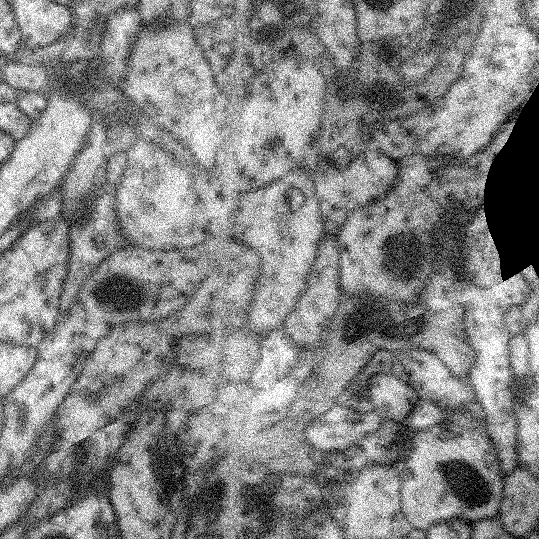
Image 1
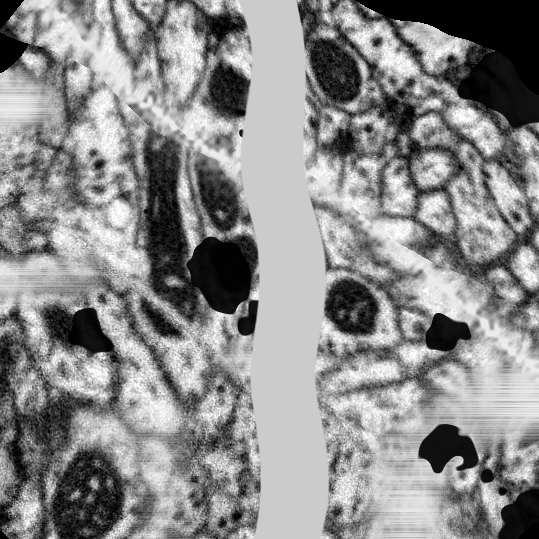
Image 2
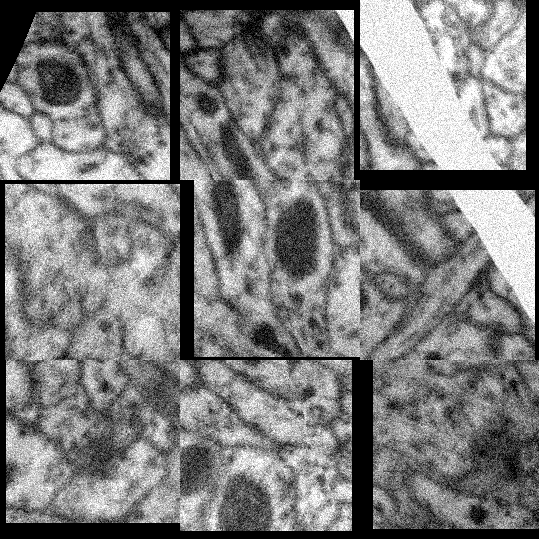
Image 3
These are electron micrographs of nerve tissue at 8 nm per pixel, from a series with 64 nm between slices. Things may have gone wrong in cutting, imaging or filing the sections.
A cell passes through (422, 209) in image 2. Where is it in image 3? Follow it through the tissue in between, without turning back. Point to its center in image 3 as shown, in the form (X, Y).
(508, 112)

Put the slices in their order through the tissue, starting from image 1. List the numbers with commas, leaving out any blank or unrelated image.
1, 3, 2

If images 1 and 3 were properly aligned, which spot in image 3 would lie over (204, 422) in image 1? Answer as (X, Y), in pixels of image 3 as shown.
(153, 269)

